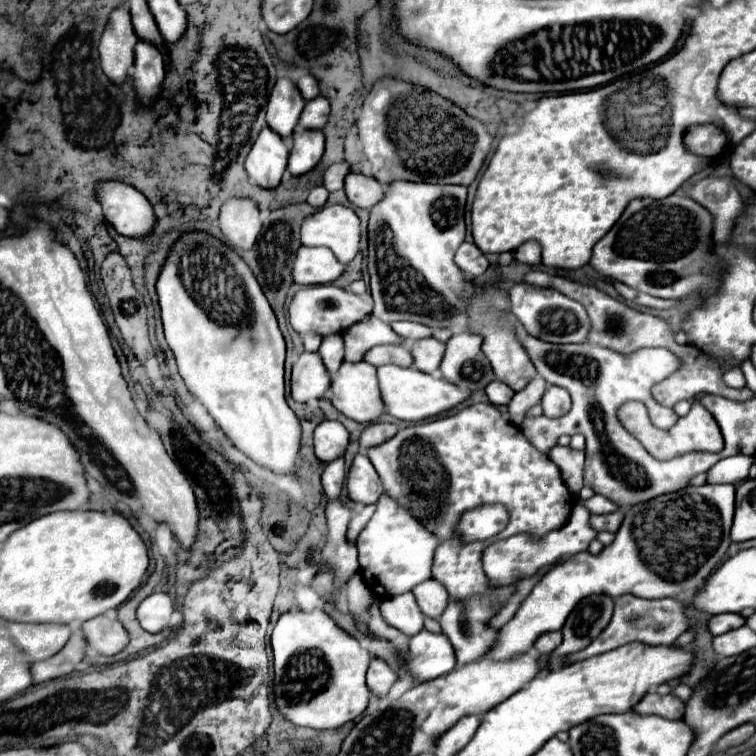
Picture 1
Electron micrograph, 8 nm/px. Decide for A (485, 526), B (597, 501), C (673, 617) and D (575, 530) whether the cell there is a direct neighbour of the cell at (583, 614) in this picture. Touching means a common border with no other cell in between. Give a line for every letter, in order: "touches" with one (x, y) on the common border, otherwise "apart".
A: apart
B: apart
C: touches (596, 637)
D: apart

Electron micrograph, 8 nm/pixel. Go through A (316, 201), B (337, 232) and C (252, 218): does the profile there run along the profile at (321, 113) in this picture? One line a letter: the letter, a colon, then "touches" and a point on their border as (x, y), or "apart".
A: apart
B: apart
C: apart

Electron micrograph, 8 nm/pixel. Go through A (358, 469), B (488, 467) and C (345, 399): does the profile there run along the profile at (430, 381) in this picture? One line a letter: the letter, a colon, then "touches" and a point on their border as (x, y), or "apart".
A: apart
B: touches (415, 422)
C: touches (380, 391)

